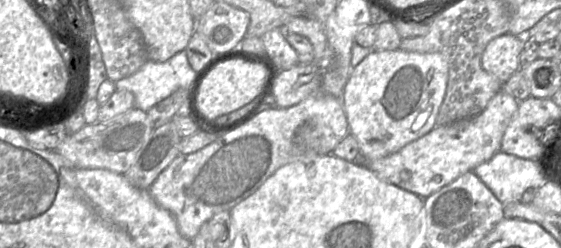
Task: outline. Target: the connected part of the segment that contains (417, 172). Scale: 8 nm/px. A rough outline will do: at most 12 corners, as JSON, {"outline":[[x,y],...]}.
{"outline":[[518,103],[477,116],[356,162],[427,198],[500,151]]}

